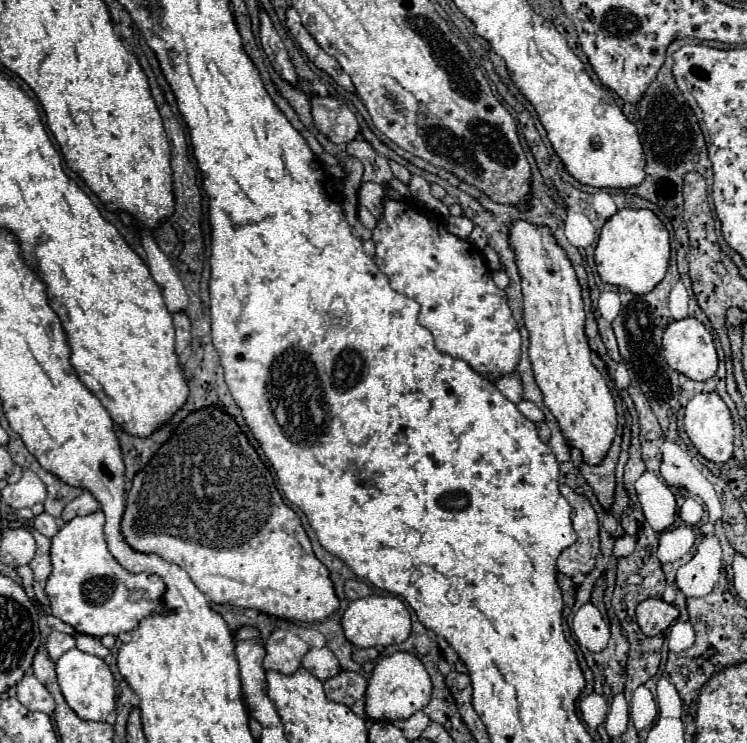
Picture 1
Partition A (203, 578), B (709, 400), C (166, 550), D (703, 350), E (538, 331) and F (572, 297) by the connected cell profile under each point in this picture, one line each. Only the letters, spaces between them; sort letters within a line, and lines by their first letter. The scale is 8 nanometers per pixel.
A C
B
D
E F

